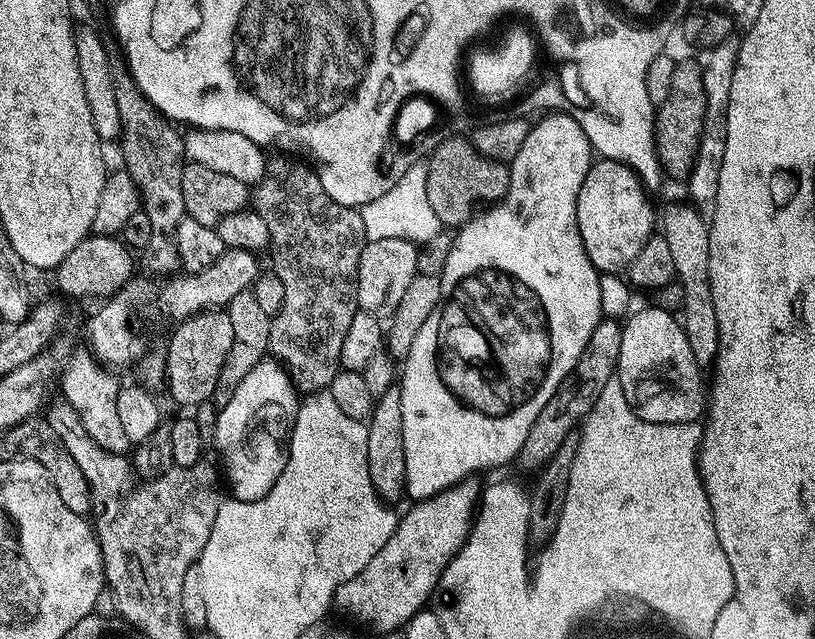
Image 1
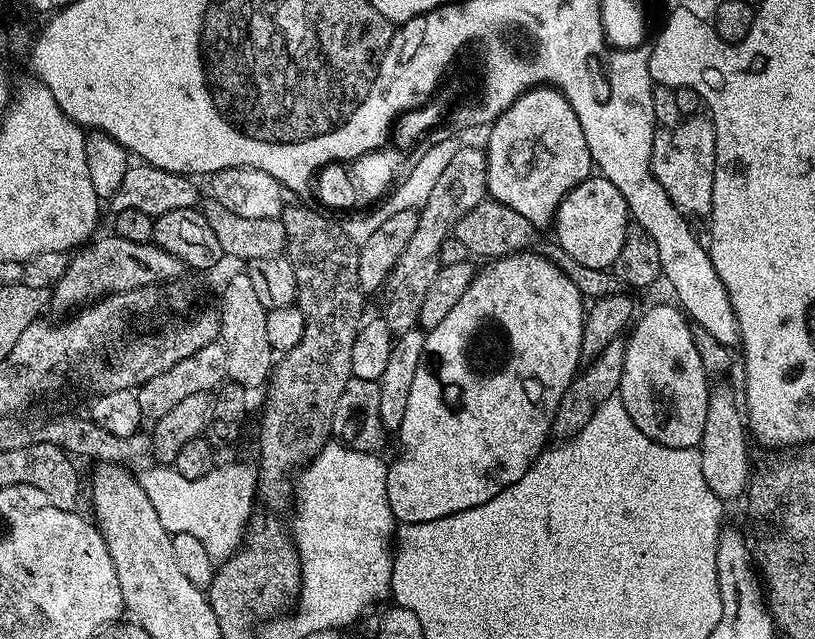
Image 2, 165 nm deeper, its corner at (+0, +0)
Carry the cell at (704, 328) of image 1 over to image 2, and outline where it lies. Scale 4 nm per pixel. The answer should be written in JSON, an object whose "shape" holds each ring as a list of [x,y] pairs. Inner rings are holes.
{"shape":[[[715,385],[709,391],[705,429],[698,445],[698,451],[702,458],[702,474],[706,484],[721,500],[738,495],[741,497],[747,489],[752,472],[748,464],[746,430],[738,410],[740,411],[738,398],[736,400],[728,387],[716,387]]]}

